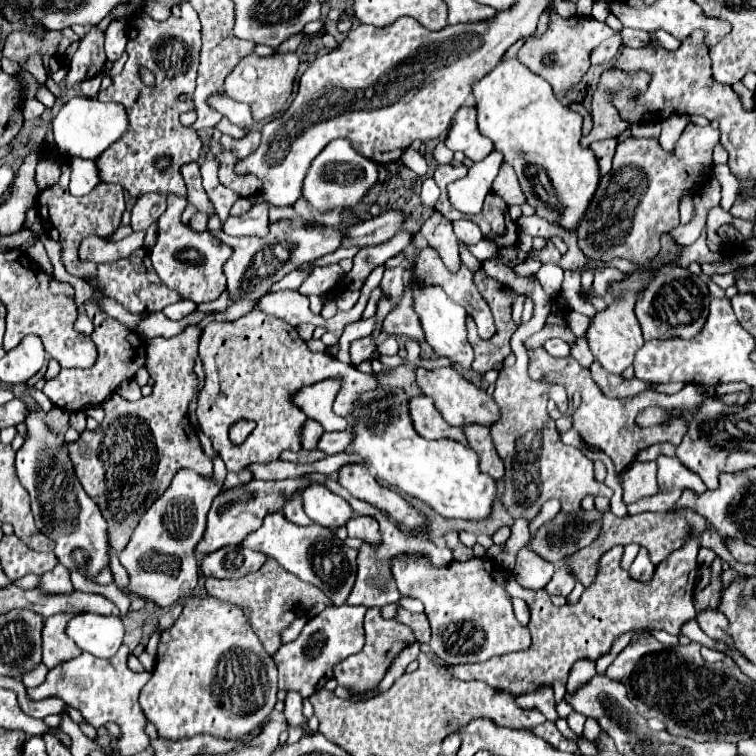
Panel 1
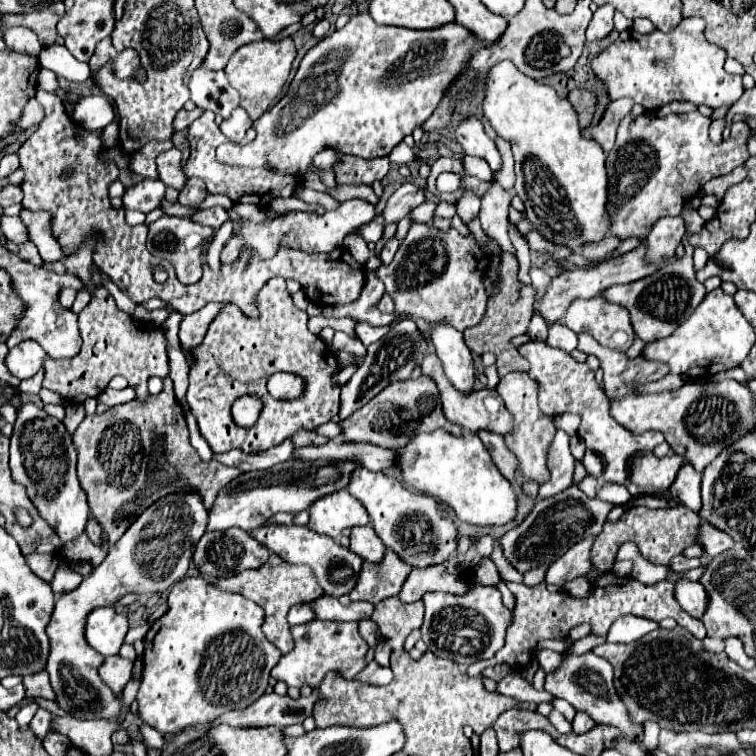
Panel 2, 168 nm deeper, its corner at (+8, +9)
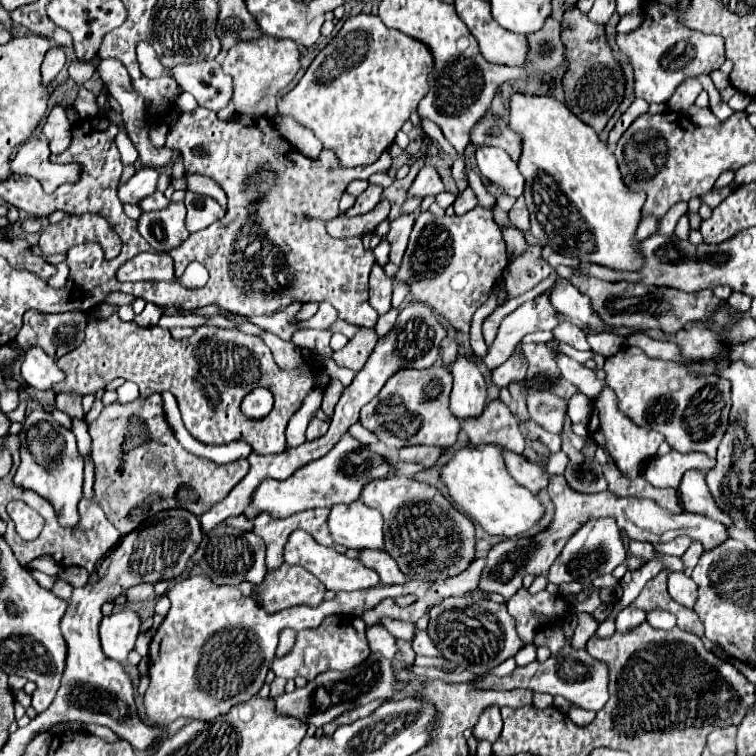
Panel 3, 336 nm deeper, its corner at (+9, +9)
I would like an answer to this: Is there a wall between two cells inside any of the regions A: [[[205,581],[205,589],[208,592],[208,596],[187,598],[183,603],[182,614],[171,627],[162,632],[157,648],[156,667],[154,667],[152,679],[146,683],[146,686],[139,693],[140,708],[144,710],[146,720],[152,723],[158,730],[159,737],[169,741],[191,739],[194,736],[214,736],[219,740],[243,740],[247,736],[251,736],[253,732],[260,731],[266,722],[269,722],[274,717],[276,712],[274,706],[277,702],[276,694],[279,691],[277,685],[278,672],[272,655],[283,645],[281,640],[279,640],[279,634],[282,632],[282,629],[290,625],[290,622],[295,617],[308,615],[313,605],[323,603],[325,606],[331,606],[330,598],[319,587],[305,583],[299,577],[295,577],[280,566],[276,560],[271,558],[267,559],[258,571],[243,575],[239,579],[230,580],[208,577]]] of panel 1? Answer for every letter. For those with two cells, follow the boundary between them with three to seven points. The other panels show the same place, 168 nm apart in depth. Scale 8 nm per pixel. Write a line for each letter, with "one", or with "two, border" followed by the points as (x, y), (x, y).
A: two, border (208, 596), (230, 602), (239, 607), (262, 647), (271, 656)

